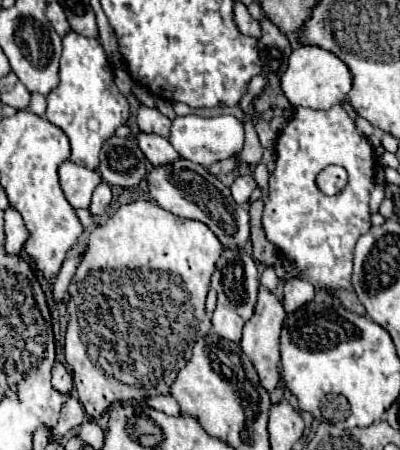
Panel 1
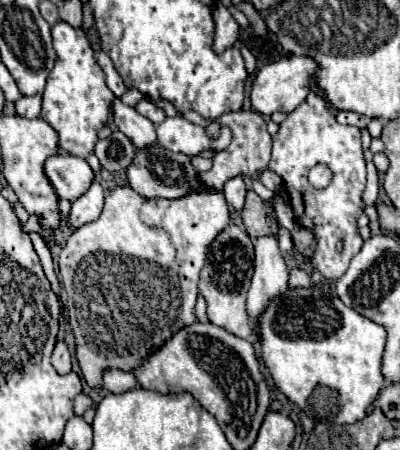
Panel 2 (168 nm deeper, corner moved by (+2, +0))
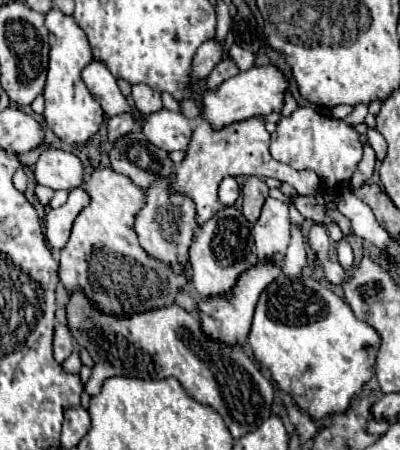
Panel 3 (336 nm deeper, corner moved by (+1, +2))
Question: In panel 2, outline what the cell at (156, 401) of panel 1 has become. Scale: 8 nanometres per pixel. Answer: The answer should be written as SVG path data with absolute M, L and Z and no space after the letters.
M120 371L104 373L104 387L110 393L126 393L126 391L142 389L142 385L138 383L138 379L132 373L120 373Z

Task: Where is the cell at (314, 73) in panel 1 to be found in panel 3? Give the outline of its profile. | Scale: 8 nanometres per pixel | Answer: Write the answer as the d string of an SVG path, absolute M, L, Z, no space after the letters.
M251 67L247 71L239 71L235 77L225 79L217 91L205 91L201 97L201 117L213 127L213 129L223 129L231 123L245 121L251 117L265 117L271 111L281 111L283 107L283 93L287 91L287 79L283 73L273 67Z

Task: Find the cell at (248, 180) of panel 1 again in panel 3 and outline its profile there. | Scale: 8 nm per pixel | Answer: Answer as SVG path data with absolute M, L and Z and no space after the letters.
M225 177L219 185L219 201L221 205L235 205L237 197L239 197L241 189L239 189L239 183L235 177Z

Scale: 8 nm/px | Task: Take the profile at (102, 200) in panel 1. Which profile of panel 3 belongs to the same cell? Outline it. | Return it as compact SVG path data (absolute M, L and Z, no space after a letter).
M75 187L69 191L69 199L65 201L65 205L61 205L57 209L49 209L45 227L47 227L47 243L51 245L51 249L59 251L67 245L67 239L71 233L71 223L79 215L81 207L85 207L85 203L89 203L85 189Z

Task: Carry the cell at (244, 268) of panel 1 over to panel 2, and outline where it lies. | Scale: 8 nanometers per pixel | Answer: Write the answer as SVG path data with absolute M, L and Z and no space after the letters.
M232 223L210 245L210 257L208 257L210 263L204 265L202 275L200 275L200 293L204 295L208 303L206 313L208 313L210 323L226 329L228 333L240 339L250 339L254 335L252 327L248 325L248 315L246 315L246 293L248 293L248 285L254 273L252 257L254 257L254 249L252 249L252 241L248 233Z

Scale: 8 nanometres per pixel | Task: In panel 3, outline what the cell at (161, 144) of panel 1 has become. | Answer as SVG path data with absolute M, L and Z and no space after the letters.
M93 57L93 61L83 69L81 79L87 85L87 89L93 93L93 97L97 99L97 103L101 105L107 117L119 115L121 111L133 111L127 99L121 95L117 79L109 73L103 61Z

